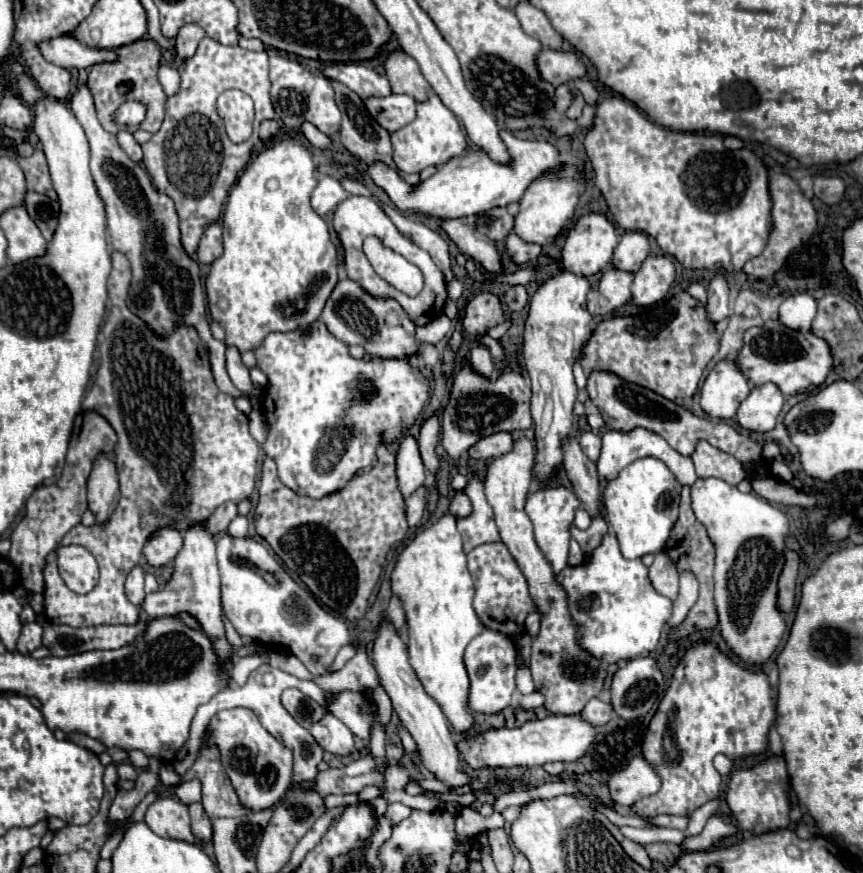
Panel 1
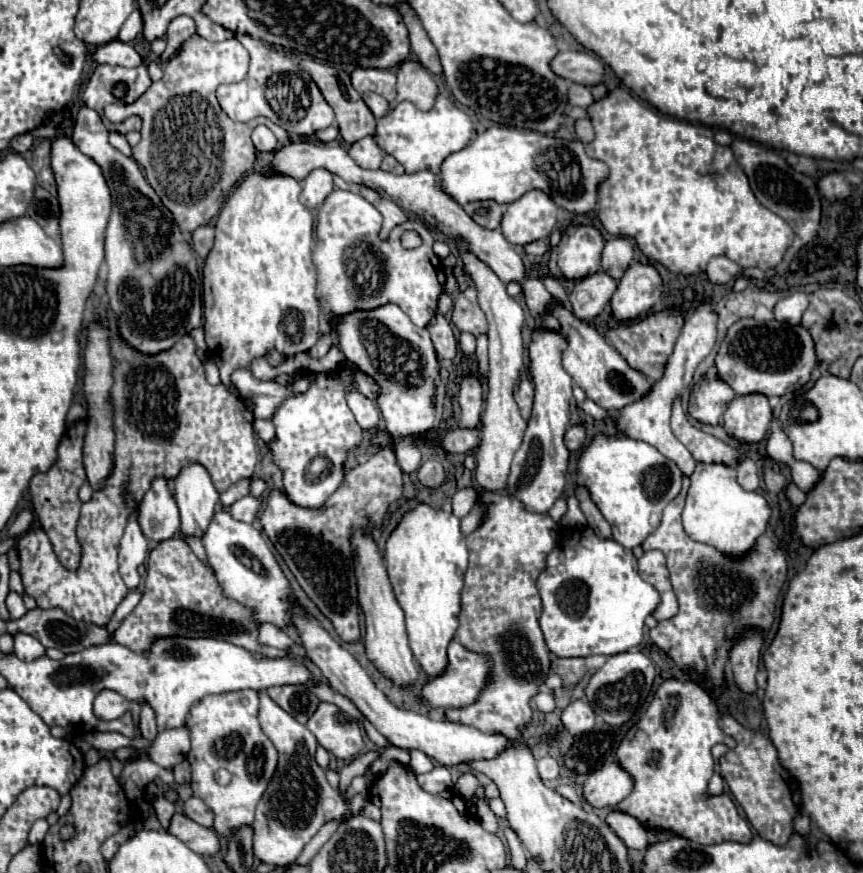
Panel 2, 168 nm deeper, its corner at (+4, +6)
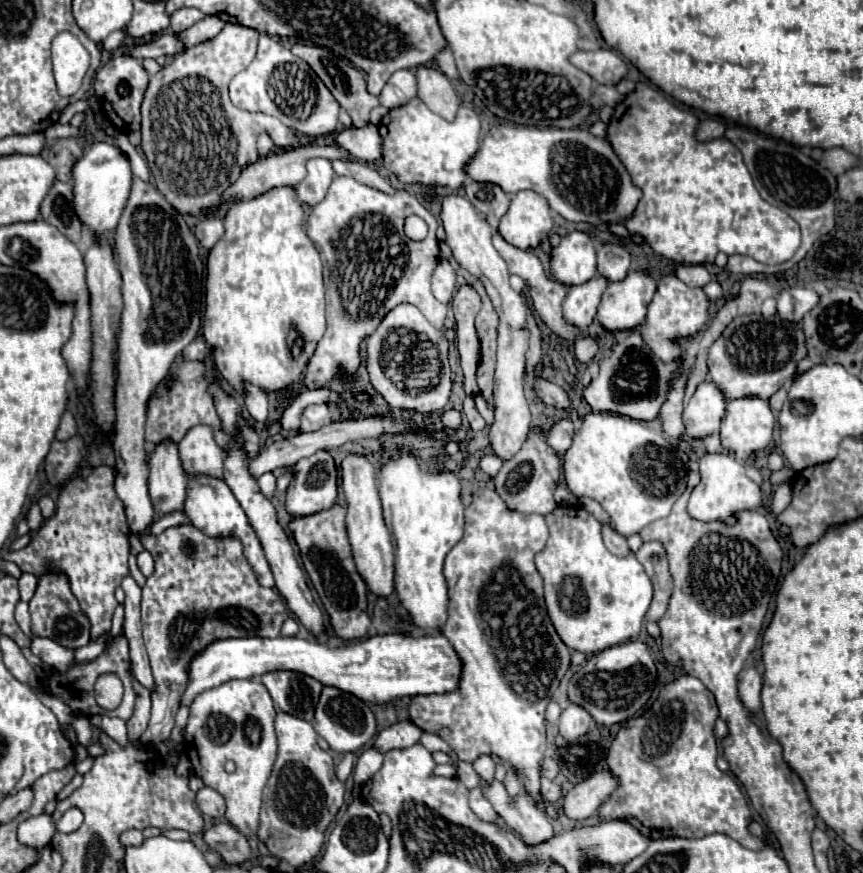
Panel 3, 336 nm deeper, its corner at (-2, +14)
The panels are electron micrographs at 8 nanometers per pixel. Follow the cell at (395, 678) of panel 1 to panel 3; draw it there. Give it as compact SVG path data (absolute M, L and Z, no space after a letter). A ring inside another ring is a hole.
M348 454L342 460L340 468L342 468L342 490L348 506L346 528L348 528L356 568L374 594L390 596L394 594L394 548L392 548L390 532L382 518L382 504L376 488L376 468L368 458L360 454Z

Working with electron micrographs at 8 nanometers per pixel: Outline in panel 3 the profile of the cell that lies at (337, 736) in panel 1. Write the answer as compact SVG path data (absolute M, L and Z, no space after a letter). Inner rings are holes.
M332 686L322 688L322 696L318 700L312 726L316 734L322 736L328 742L328 746L336 752L356 752L366 744L370 744L370 740L376 734L376 720L372 710L360 698Z

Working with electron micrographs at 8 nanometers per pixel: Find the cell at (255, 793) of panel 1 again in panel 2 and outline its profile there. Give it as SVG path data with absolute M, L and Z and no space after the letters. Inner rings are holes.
M238 690L206 696L192 706L186 724L192 740L192 748L186 756L192 766L192 790L194 796L204 800L216 814L214 830L228 836L232 828L252 824L256 804L278 764L276 746L266 738L258 724L258 692ZM220 768L226 768L232 774L232 780L226 786L220 786L214 780L214 774Z

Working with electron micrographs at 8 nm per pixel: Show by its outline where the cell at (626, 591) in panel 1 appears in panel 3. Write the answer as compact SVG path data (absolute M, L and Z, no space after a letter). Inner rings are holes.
M558 506L554 512L546 514L544 518L550 536L544 550L536 554L534 562L544 580L544 598L550 620L562 642L572 650L584 654L596 654L604 648L632 640L640 632L644 614L652 602L652 582L646 576L642 564L636 560L634 554L626 558L610 554L602 542L600 522L580 506Z

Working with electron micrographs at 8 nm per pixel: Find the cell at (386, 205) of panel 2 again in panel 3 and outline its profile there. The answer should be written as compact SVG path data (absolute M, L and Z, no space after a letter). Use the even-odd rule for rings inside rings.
M334 160L332 166L334 166L334 172L340 174L340 176L350 176L350 178L358 180L360 184L372 186L372 188L382 190L386 194L392 194L394 192L394 188L390 186L390 180L384 178L376 168L372 168L366 162L360 162L360 160L348 160L348 162Z

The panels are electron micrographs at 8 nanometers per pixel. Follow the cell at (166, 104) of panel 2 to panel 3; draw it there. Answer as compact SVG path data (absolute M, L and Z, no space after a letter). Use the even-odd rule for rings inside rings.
M226 24L222 32L206 44L196 44L182 54L172 56L172 60L150 78L144 102L142 102L142 148L148 158L148 166L156 180L156 188L164 198L182 214L206 214L214 212L220 202L220 194L238 178L238 174L252 162L258 160L256 140L262 132L270 134L274 146L292 148L298 144L296 132L284 126L278 118L268 114L250 116L246 110L228 104L228 80L236 72L246 68L258 46L258 32L240 24Z

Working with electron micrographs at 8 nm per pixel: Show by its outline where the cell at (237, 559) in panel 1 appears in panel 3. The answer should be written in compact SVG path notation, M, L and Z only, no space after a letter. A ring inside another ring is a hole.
M190 474L188 476L184 510L186 510L186 516L190 518L190 522L208 536L236 536L236 538L240 538L242 544L244 544L244 554L246 554L250 566L254 568L254 572L258 576L258 582L266 588L274 588L274 576L272 576L272 570L266 562L264 550L262 550L246 514L244 514L244 510L240 508L238 500L234 498L234 494L230 492L230 488L226 486L224 480L214 478L214 476L198 476L198 474L194 476L194 474Z

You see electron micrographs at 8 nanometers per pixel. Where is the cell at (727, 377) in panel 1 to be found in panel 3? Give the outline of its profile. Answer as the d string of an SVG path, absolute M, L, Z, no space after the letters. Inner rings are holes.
M702 382L690 402L684 406L682 420L690 438L706 438L720 430L726 398L712 382Z

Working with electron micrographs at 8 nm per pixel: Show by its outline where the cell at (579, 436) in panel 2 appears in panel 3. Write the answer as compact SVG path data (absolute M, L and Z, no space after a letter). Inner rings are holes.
M558 420L546 430L546 442L550 444L550 448L554 448L558 456L562 456L570 448L572 436L574 436L574 424L570 420Z

